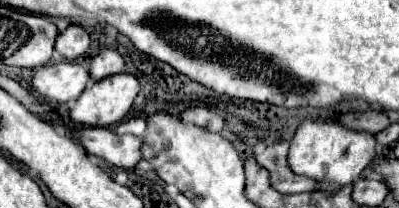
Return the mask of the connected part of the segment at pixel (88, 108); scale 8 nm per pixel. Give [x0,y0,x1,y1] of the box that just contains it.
[71,72,139,126]

